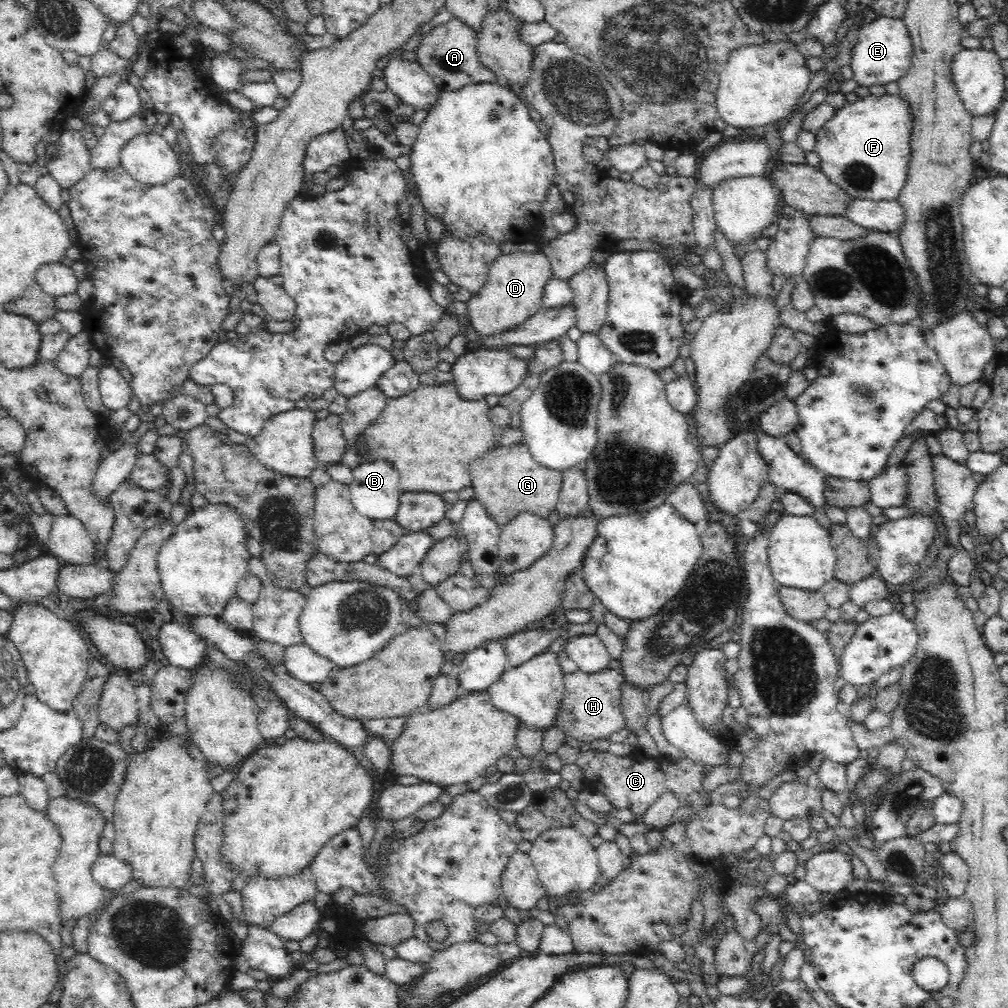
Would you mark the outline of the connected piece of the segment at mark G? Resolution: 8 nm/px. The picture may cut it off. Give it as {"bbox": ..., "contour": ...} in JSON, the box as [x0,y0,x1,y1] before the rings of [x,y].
{"bbox":[470,445,564,526],"contour":[[[528,445],[500,446],[482,453],[470,466],[474,497],[479,498],[488,513],[502,526],[517,516],[519,512],[532,511],[537,516],[547,518],[556,510],[562,491],[564,471],[553,470],[539,464],[532,457]]]}

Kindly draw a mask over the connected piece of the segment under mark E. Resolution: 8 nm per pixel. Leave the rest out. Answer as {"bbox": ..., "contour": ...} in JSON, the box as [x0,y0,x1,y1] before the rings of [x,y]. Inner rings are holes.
{"bbox":[851,16,913,86],"contour":[[[879,16],[858,34],[852,50],[851,79],[858,86],[869,86],[897,82],[910,70],[913,62],[913,43],[907,25],[900,18]]]}

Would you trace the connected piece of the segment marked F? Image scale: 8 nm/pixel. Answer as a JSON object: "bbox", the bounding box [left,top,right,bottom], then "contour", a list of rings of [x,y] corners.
{"bbox":[816,95,915,201],"contour":[[[868,95],[853,103],[846,103],[837,110],[836,115],[816,134],[816,150],[820,158],[820,169],[840,188],[856,199],[871,201],[891,201],[897,199],[908,176],[910,158],[912,158],[912,133],[915,130],[915,116],[910,103],[902,95]]]}

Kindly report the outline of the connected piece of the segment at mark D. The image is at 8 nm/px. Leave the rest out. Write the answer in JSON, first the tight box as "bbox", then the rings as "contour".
{"bbox":[467,249,553,333],"contour":[[[522,249],[496,258],[490,266],[488,278],[474,298],[467,302],[468,320],[480,333],[498,333],[511,329],[544,308],[544,286],[553,277],[550,260],[542,251],[523,252]]]}

